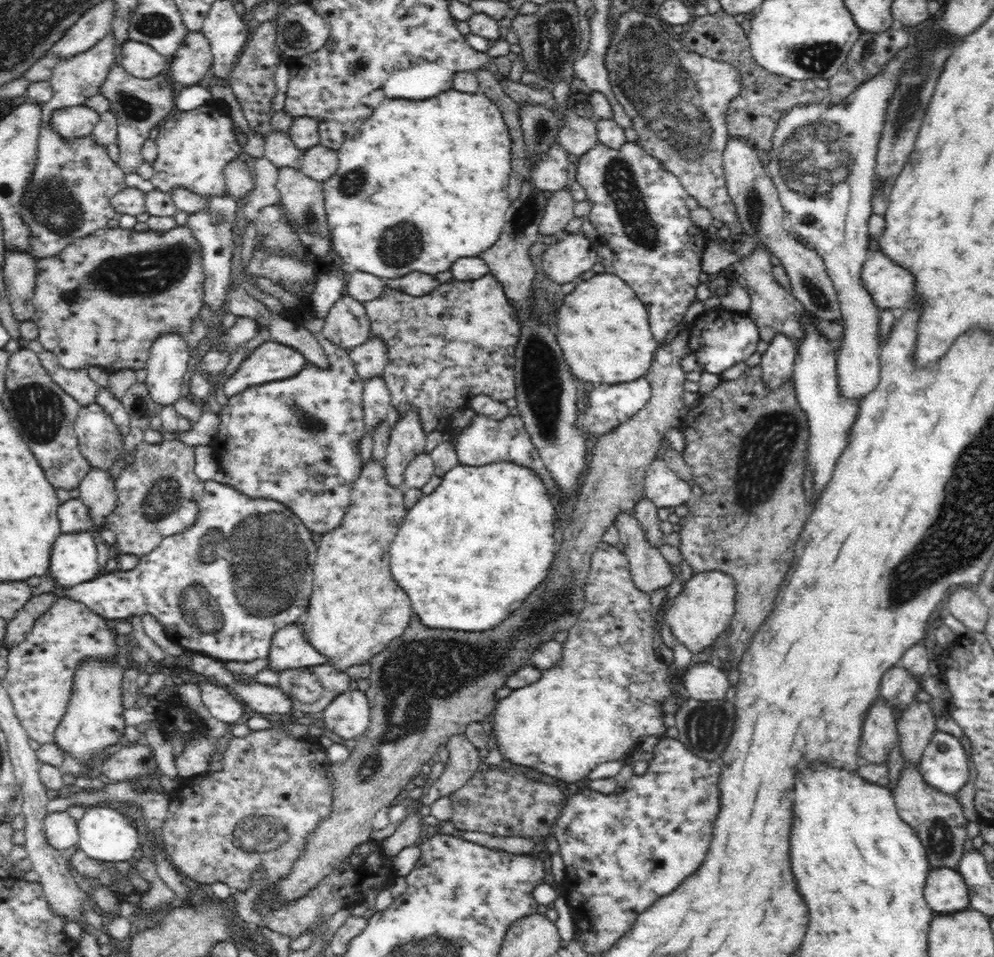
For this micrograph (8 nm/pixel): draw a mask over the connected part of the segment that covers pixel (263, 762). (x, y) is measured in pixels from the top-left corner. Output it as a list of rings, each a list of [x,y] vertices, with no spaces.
[[[268,728],[265,730],[258,730],[258,732],[252,731],[248,736],[244,738],[233,737],[228,746],[225,746],[224,752],[222,752],[222,769],[219,772],[213,774],[196,775],[192,778],[183,778],[178,788],[171,794],[171,804],[166,818],[164,818],[164,824],[160,833],[158,834],[158,843],[163,846],[163,852],[167,856],[168,860],[173,868],[179,873],[183,874],[190,879],[195,880],[203,884],[212,884],[214,882],[225,882],[232,891],[246,891],[250,888],[250,882],[252,882],[252,872],[256,872],[259,867],[262,867],[266,871],[267,882],[263,886],[263,890],[270,889],[273,883],[280,878],[289,876],[292,871],[293,865],[299,858],[302,850],[304,850],[304,844],[308,840],[308,834],[314,832],[314,828],[320,824],[321,820],[324,820],[330,816],[332,812],[332,800],[333,800],[333,785],[335,784],[330,777],[329,768],[332,764],[329,760],[327,750],[316,740],[316,738],[307,736],[307,739],[298,736],[291,736],[287,734],[285,730],[278,728]]]

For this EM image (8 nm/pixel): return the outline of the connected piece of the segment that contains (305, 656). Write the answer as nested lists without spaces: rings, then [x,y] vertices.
[[[290,624],[275,632],[271,638],[267,659],[267,669],[277,673],[328,662],[326,657],[305,639],[303,628],[296,624]]]

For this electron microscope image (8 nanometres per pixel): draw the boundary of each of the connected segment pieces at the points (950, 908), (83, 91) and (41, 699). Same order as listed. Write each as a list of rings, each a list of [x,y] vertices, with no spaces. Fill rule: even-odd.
[[[936,868],[930,870],[923,895],[936,914],[960,912],[969,908],[969,888],[958,870]]]
[[[110,32],[92,49],[67,59],[61,58],[60,62],[55,64],[49,80],[53,90],[52,98],[48,102],[41,103],[42,123],[49,122],[51,114],[55,110],[84,105],[86,100],[99,93],[102,83],[106,80],[108,69],[114,66],[119,59],[114,54],[114,48],[116,48],[115,38],[112,37],[112,32]]]
[[[60,597],[38,620],[32,630],[24,636],[20,644],[14,644],[7,656],[7,672],[1,680],[1,685],[7,690],[12,701],[16,718],[24,727],[28,739],[43,745],[55,742],[56,728],[66,714],[71,697],[75,668],[84,659],[104,659],[114,661],[114,656],[120,656],[119,648],[124,643],[114,629],[112,622],[90,610],[85,604],[68,597]]]

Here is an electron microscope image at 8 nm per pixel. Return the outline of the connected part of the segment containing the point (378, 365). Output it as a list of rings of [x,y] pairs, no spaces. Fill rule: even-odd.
[[[370,337],[364,344],[351,348],[349,355],[357,373],[366,381],[382,376],[388,360],[386,345],[375,337]]]

